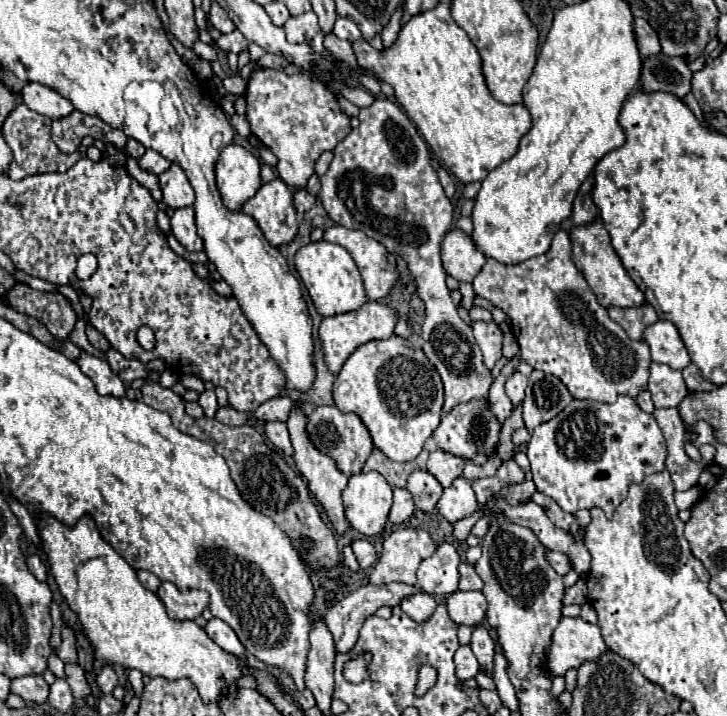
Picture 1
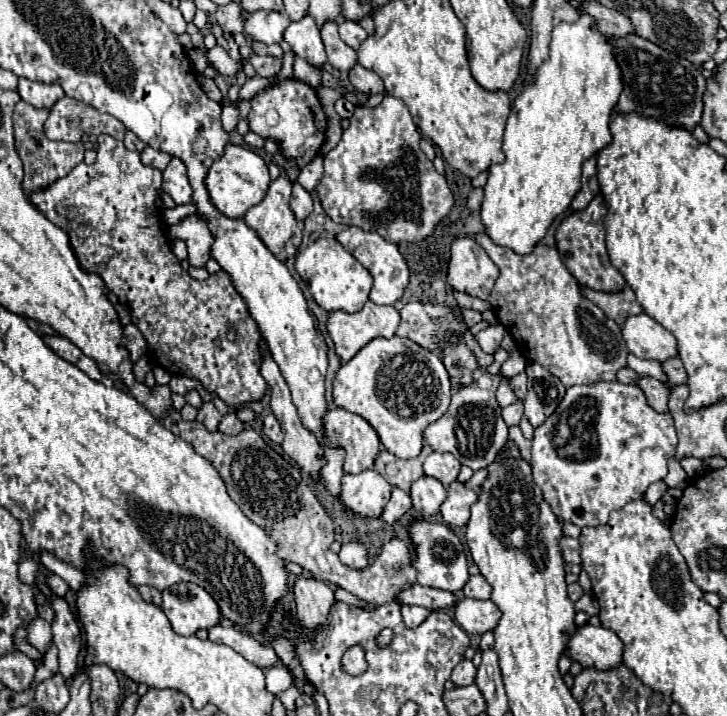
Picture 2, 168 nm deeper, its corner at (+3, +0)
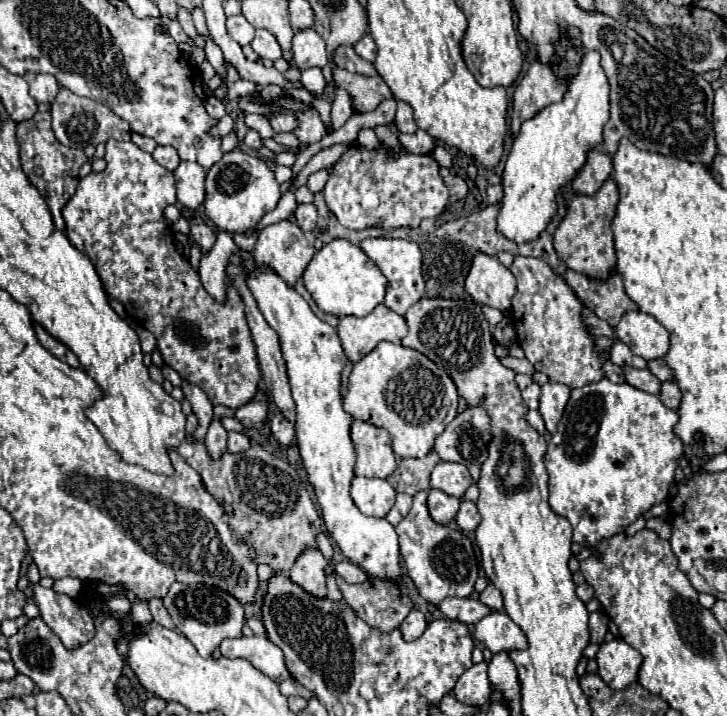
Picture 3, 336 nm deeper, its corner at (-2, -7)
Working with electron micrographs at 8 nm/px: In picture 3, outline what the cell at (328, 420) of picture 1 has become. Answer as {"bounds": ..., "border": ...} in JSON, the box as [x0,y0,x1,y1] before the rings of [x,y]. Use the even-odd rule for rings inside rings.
{"bounds":[351,419,397,479],"border":[[[355,419],[351,425],[351,439],[357,453],[355,475],[385,479],[393,473],[397,461],[385,429]]]}

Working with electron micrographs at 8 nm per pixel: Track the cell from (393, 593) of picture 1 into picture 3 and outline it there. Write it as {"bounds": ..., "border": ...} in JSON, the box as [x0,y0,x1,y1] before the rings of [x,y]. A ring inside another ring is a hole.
{"bounds":[437,597,491,625],"border":[[[447,597],[447,599],[443,599],[441,603],[437,603],[437,609],[439,609],[447,619],[455,619],[455,621],[461,621],[461,623],[465,623],[465,625],[477,623],[481,617],[485,617],[487,613],[491,613],[489,607],[485,607],[481,601],[471,599],[471,597],[465,597],[465,599]]]}

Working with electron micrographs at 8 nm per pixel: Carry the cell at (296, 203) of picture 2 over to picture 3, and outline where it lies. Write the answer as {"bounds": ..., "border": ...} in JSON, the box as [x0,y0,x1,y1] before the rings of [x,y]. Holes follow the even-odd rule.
{"bounds":[295,203,317,231],"border":[[[297,203],[295,219],[303,231],[313,231],[317,223],[317,207],[313,203]]]}

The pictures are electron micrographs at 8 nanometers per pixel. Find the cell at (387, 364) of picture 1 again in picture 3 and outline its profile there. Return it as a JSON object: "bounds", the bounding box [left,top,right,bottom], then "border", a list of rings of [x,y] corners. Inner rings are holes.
{"bounds":[343,341,459,457],"border":[[[381,341],[371,353],[353,365],[343,409],[375,427],[387,429],[397,457],[425,457],[435,437],[445,429],[447,415],[457,415],[459,393],[453,379],[423,353]]]}

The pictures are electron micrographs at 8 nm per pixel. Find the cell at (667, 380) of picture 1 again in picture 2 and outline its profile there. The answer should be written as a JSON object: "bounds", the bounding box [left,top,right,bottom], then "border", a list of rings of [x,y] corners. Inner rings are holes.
{"bounds":[628,354,666,384],"border":[[[628,354],[628,368],[632,368],[640,376],[654,376],[656,380],[662,380],[666,384],[666,376],[662,376],[662,366],[656,360],[642,360],[634,354]]]}

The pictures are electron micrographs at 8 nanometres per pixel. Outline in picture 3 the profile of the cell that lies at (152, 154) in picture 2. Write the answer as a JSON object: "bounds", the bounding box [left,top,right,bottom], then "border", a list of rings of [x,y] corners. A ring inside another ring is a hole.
{"bounds":[153,147,179,171],"border":[[[157,147],[155,151],[153,151],[153,159],[161,165],[161,167],[165,167],[167,171],[175,171],[177,169],[177,165],[179,165],[179,155],[177,155],[177,151],[173,149],[173,147]]]}

